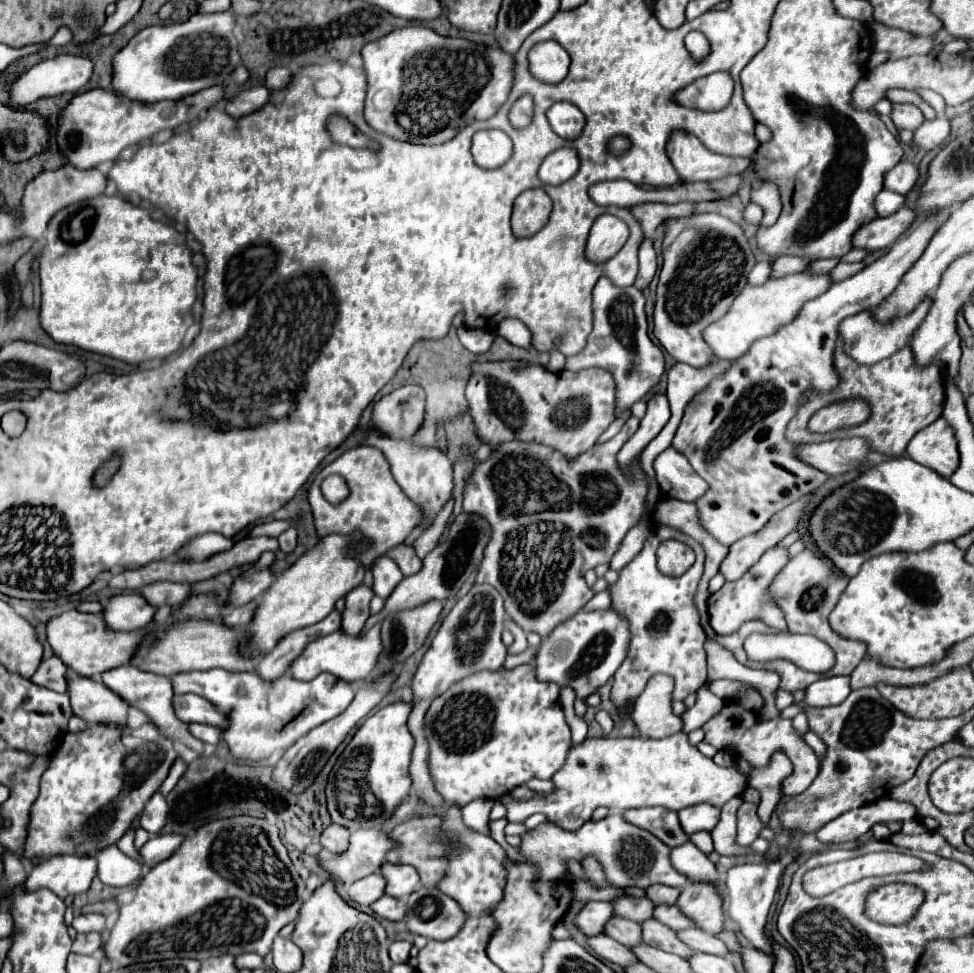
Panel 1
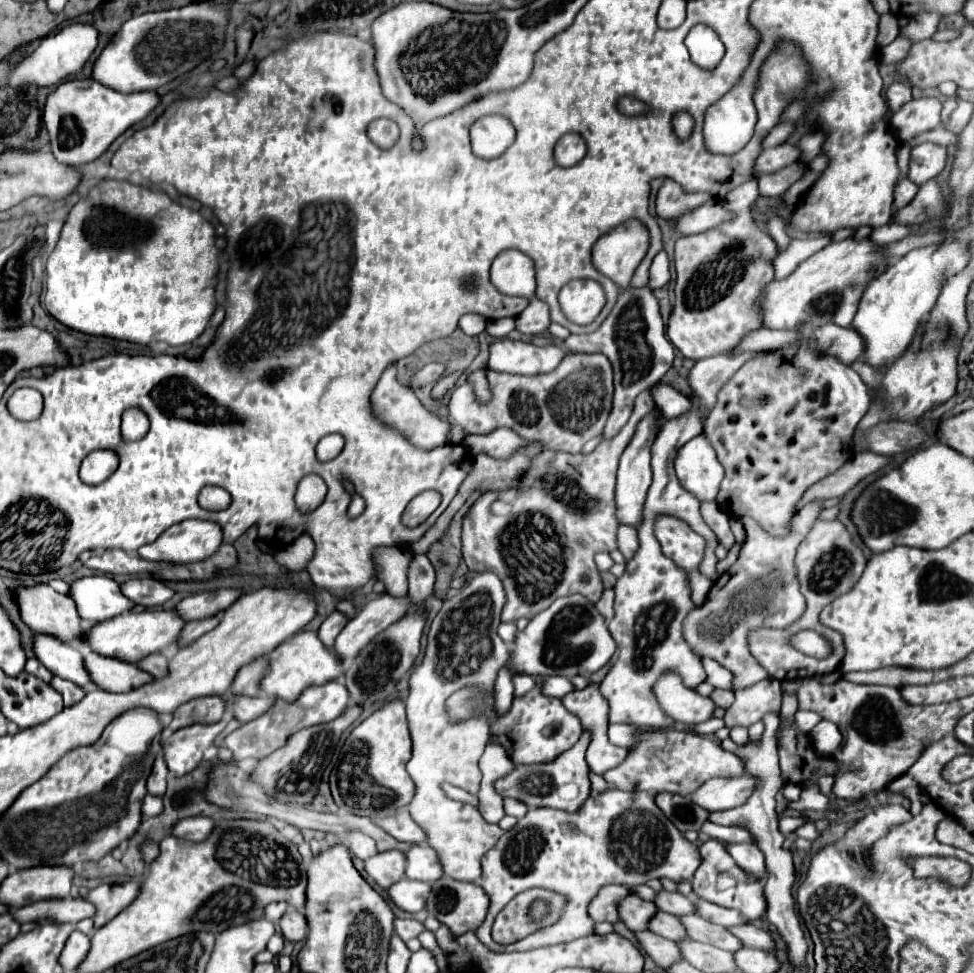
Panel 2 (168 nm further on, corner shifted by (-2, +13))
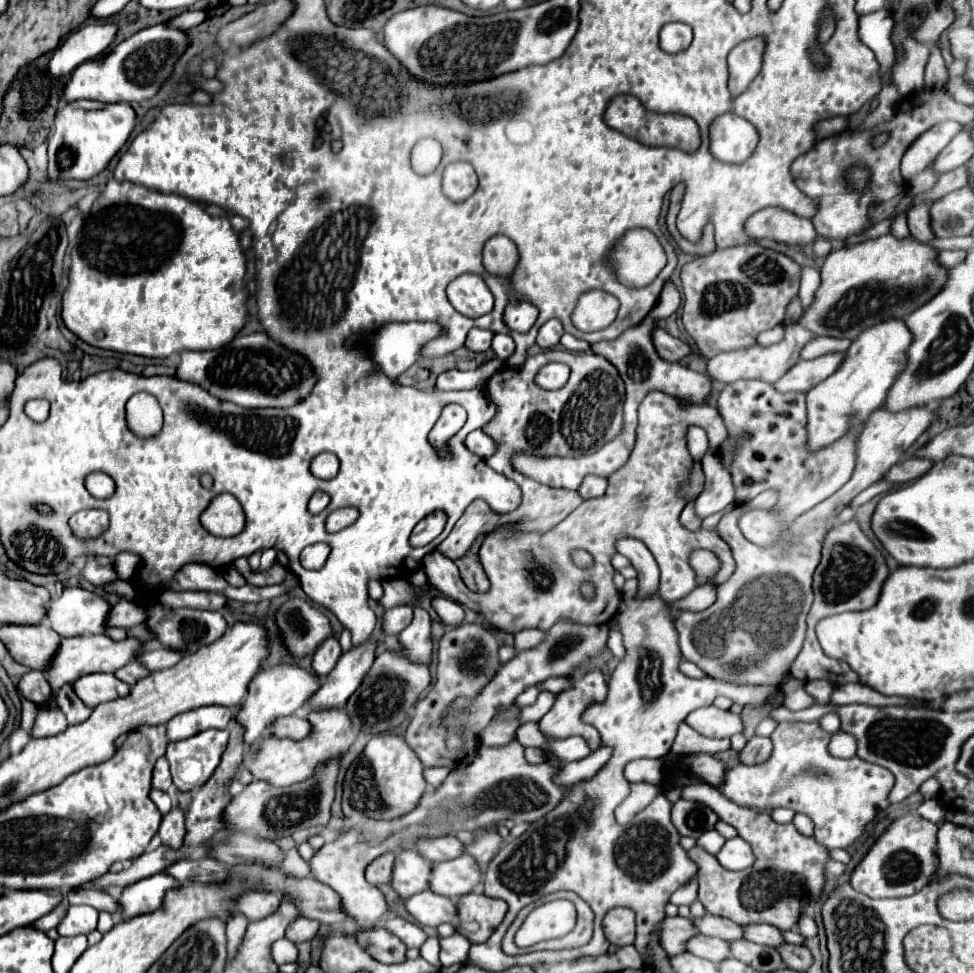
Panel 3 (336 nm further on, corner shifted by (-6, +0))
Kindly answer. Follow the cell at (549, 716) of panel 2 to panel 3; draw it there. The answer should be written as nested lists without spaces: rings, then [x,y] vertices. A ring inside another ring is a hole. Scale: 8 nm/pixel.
[[[568,737],[568,739],[548,739],[550,751],[564,759],[564,761],[578,761],[590,755],[590,747],[582,737]]]

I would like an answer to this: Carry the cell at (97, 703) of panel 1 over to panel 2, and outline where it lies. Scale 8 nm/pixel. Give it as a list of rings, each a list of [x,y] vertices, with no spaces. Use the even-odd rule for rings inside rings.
[[[36,634],[34,652],[36,652],[36,658],[54,676],[72,680],[74,684],[78,684],[82,688],[92,688],[94,686],[94,680],[90,678],[90,674],[84,668],[82,654],[72,644],[66,644],[62,640],[46,636],[46,634],[40,634],[40,636]]]

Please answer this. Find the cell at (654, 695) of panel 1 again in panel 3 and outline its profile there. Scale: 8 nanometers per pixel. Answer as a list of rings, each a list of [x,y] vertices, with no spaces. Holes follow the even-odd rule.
[[[714,705],[692,711],[688,715],[686,723],[690,727],[694,727],[700,735],[716,737],[716,739],[732,737],[732,735],[744,731],[744,723],[742,723],[740,715],[736,715],[732,711],[722,711],[722,709],[714,707]]]

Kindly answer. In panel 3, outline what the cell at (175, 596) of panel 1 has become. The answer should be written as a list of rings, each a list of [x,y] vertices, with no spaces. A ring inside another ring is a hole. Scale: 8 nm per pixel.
[[[120,599],[112,609],[110,609],[110,619],[106,619],[106,627],[122,627],[130,629],[138,623],[144,623],[146,619],[146,609],[140,607],[138,603]]]

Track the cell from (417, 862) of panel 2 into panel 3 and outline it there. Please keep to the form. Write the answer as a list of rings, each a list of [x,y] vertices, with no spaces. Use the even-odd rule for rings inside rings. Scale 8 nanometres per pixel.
[[[464,853],[458,859],[434,865],[430,889],[438,895],[458,901],[460,895],[466,895],[476,885],[480,885],[482,879],[484,879],[484,873],[480,871],[478,863],[474,863],[474,859],[470,859],[470,855]]]

